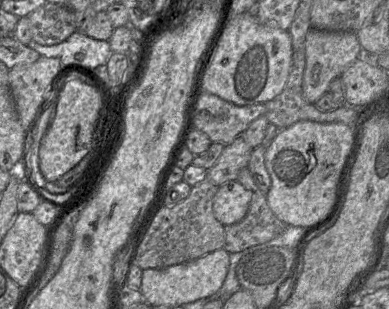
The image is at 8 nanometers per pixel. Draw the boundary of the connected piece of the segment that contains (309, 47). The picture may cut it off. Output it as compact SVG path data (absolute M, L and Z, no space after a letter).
M311 28L304 43L305 69L302 81L304 98L312 104L328 92L330 82L340 77L360 56L361 45L355 32L325 31Z

